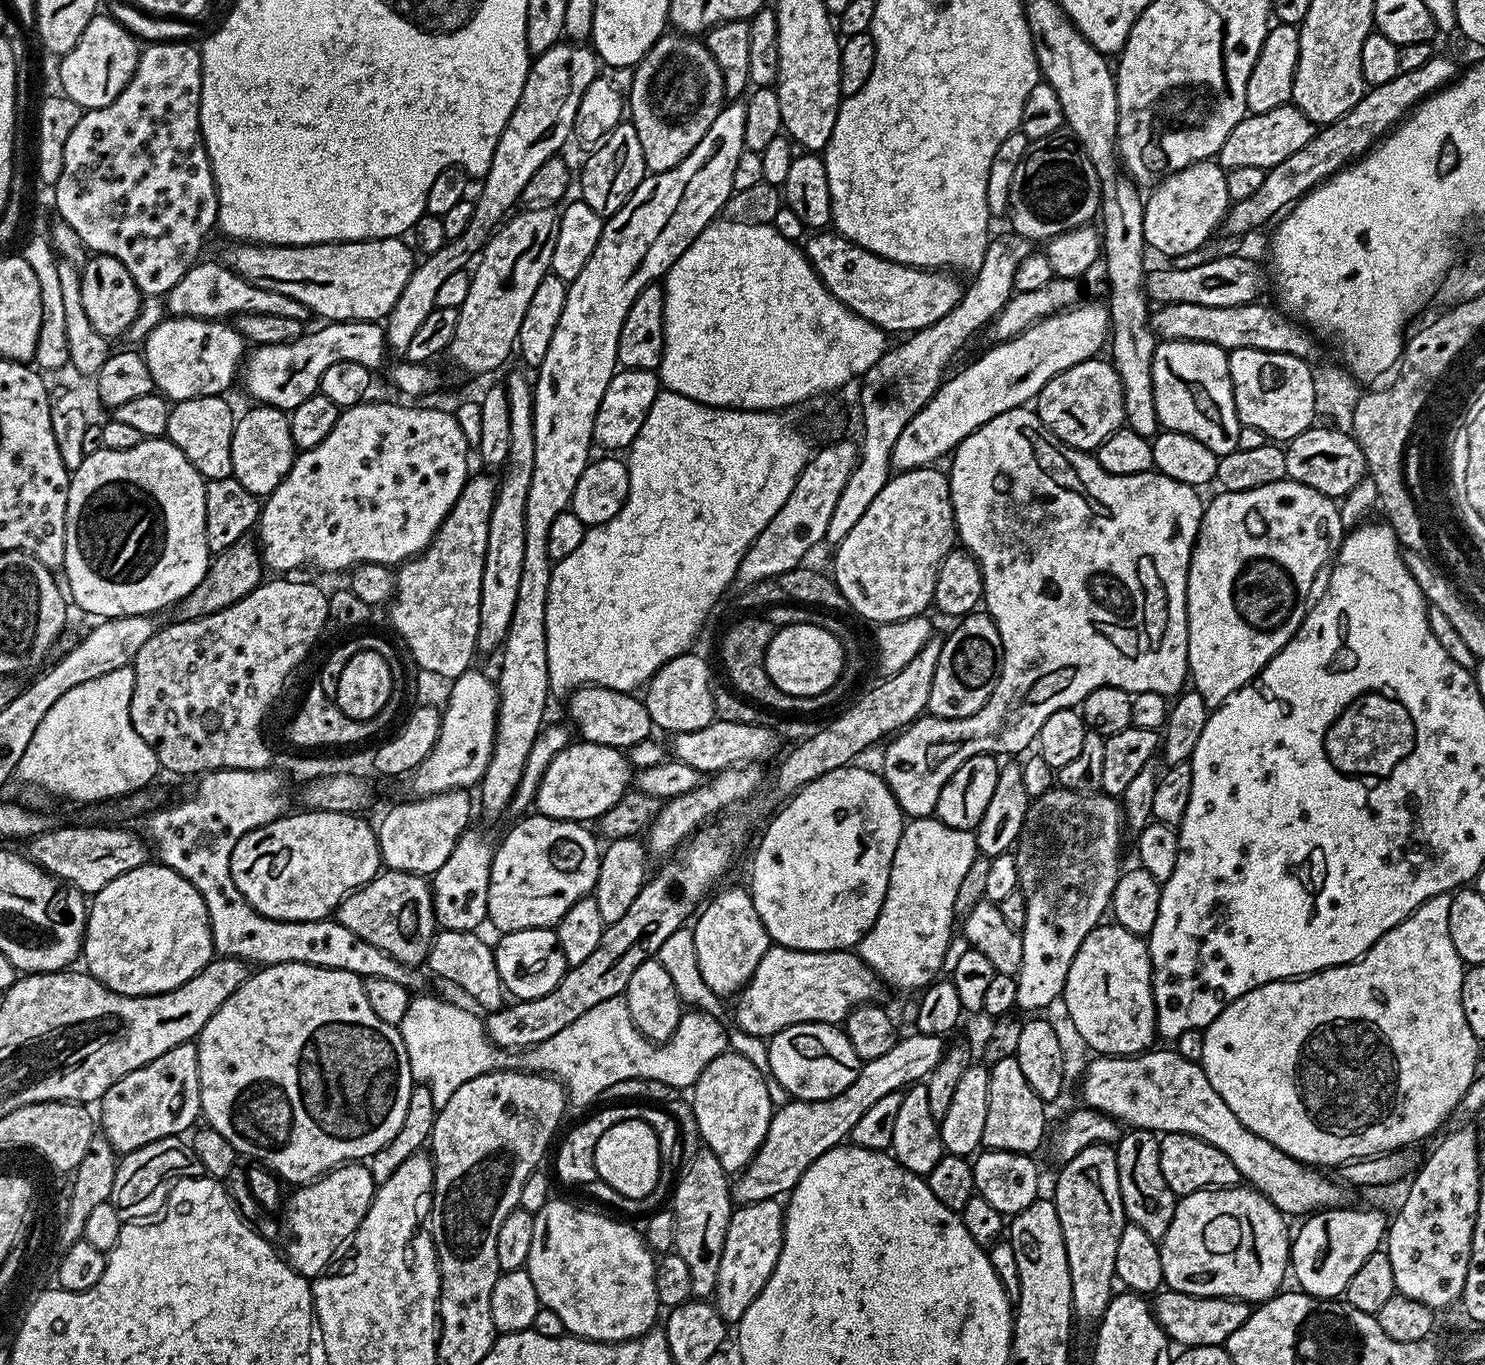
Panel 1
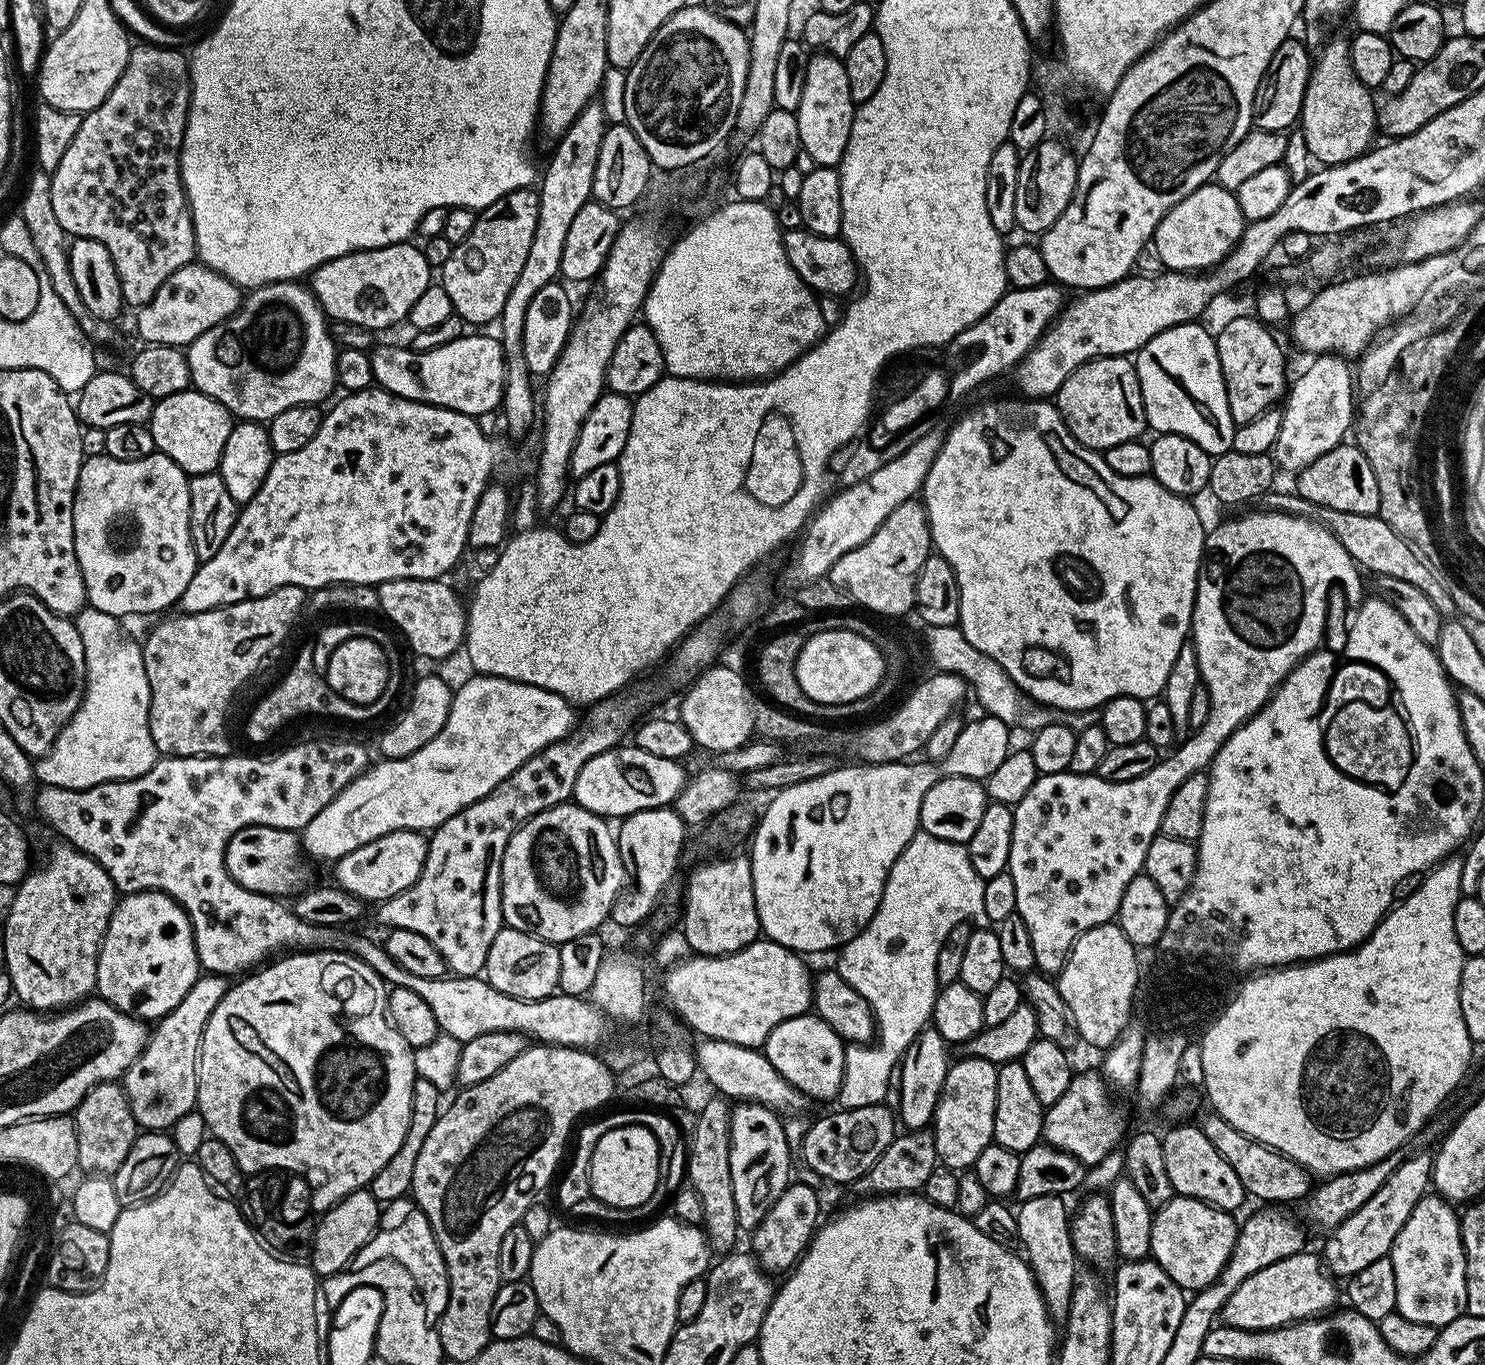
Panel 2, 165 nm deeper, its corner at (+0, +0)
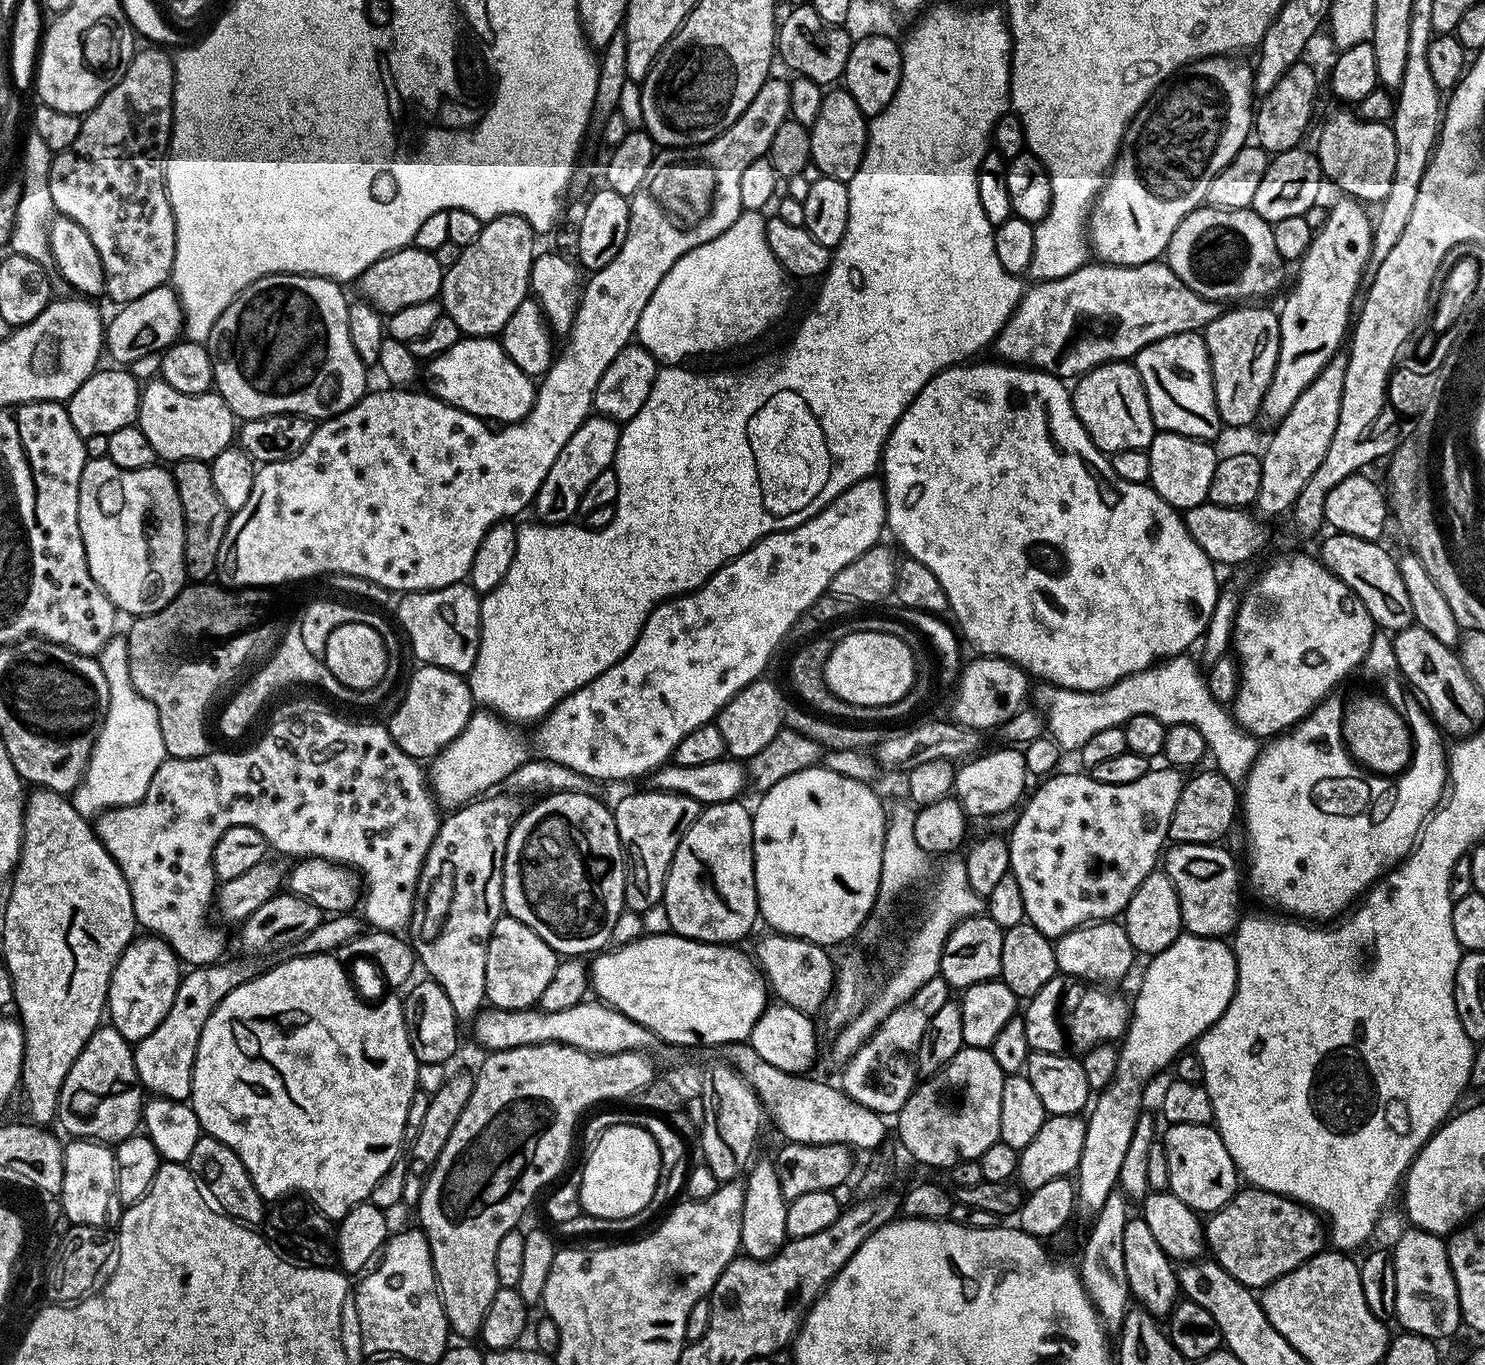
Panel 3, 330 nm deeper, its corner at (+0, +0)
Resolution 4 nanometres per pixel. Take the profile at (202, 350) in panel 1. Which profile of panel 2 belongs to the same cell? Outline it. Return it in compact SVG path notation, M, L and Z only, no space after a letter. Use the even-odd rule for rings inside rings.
M281 282L279 284L263 284L261 288L251 289L243 297L240 309L228 320L223 320L218 326L214 326L210 330L206 330L206 334L202 334L198 338L194 338L192 344L187 345L186 355L188 357L188 365L190 366L190 384L195 391L206 394L210 398L214 398L221 406L227 408L233 417L239 418L244 422L267 422L273 420L278 414L282 414L282 410L290 410L290 406L302 406L303 404L323 405L323 400L331 394L332 388L337 387L336 383L336 354L338 347L333 342L329 332L329 321L324 315L324 311L320 309L320 304L316 300L311 287L305 286L300 282Z

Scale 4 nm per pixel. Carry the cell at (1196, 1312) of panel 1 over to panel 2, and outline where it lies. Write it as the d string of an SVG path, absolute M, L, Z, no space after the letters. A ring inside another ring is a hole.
M1303 1250L1246 1277L1224 1304L1222 1316L1228 1319L1225 1321L1234 1328L1267 1330L1331 1313L1336 1288L1328 1281L1329 1273L1322 1267L1321 1257L1311 1256L1309 1252Z

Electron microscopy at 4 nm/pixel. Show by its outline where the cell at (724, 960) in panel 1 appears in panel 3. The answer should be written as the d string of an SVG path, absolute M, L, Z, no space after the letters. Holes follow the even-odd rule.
M731 800L725 804L710 804L701 811L700 816L692 823L690 830L678 842L678 850L674 850L674 858L670 862L670 870L664 887L664 899L662 901L667 914L669 914L671 931L678 936L685 936L687 940L703 940L706 944L732 944L740 942L740 939L758 924L758 909L756 906L756 875L754 874L754 858L752 857L752 812L740 805L740 802Z

